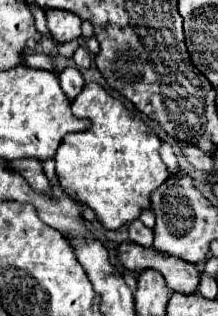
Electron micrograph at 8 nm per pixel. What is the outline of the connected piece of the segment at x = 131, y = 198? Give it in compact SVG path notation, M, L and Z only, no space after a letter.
M98 83L84 85L82 93L72 101L72 113L76 117L90 119L92 125L88 131L70 133L62 139L62 145L58 147L58 151L54 155L56 175L60 177L60 185L68 193L72 193L72 197L86 203L90 209L94 209L96 217L102 221L102 225L106 229L118 229L124 223L138 219L140 211L150 207L150 193L154 189L158 189L158 185L162 185L162 181L166 181L166 175L168 175L168 169L158 153L158 149L160 149L158 135L148 125L146 125L146 131L144 131L144 127L138 127L142 123L142 119L134 117L134 113L130 109L126 109L118 99L114 99Z

